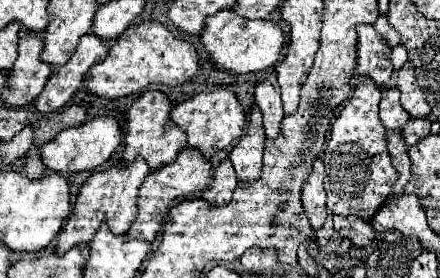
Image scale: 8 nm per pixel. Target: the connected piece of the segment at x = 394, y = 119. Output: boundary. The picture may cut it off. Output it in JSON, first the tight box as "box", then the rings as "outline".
{"box":[380,88,408,128],"outline":[[[384,88],[382,102],[380,102],[380,120],[386,128],[402,128],[408,122],[408,114],[400,106],[400,90],[398,88]]]}

